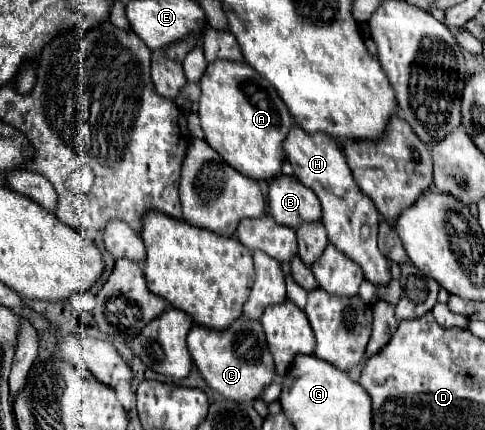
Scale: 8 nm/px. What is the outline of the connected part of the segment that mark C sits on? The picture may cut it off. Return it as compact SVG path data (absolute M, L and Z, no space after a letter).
M241 315L229 331L213 331L195 325L187 335L187 345L207 385L229 401L251 403L253 399L261 397L265 387L273 383L275 363L259 321Z

